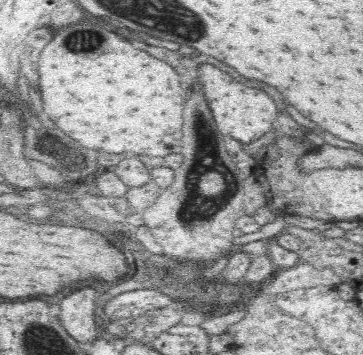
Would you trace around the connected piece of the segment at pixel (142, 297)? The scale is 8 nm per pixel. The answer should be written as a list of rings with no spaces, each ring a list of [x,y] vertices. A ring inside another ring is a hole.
[[[134,287],[131,292],[123,292],[123,294],[119,294],[119,296],[115,296],[115,298],[111,299],[102,307],[102,312],[106,314],[112,322],[113,320],[119,320],[119,318],[141,316],[141,314],[145,314],[145,310],[155,311],[155,308],[161,308],[161,306],[163,306],[163,302],[161,302],[160,292],[155,289],[147,289],[143,287],[138,290]]]

